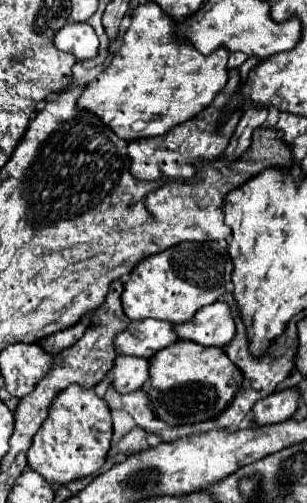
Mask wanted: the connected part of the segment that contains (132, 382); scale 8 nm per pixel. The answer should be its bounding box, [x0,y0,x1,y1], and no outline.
[113,355,149,393]

